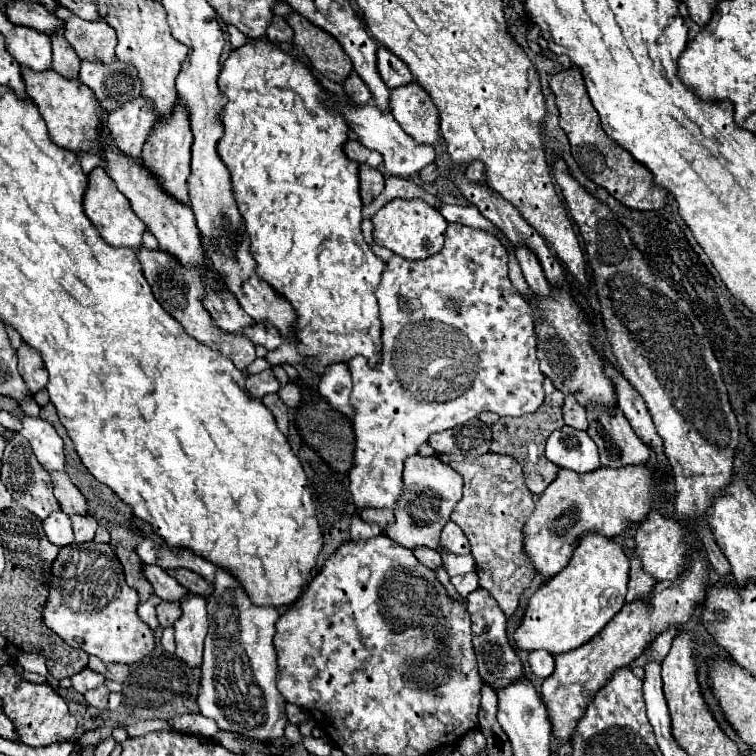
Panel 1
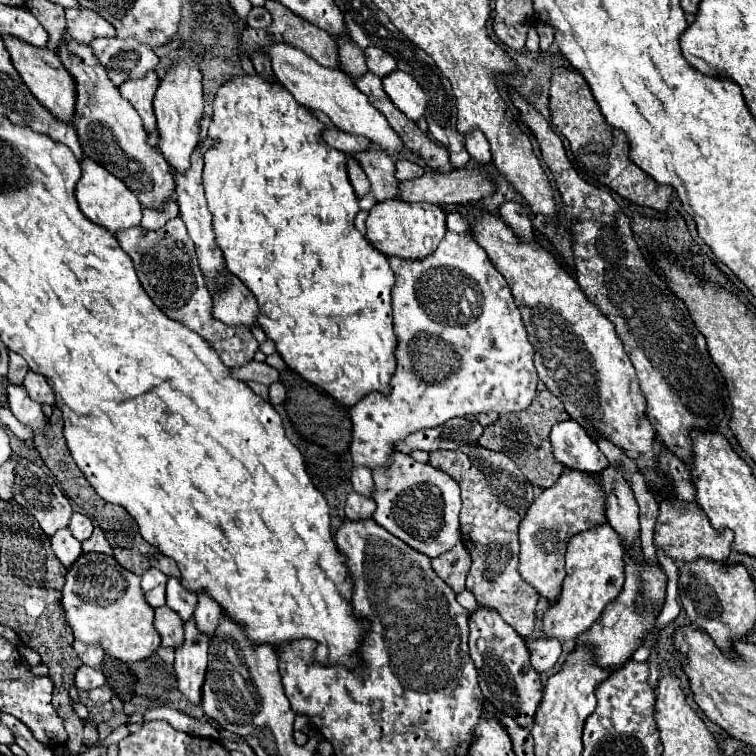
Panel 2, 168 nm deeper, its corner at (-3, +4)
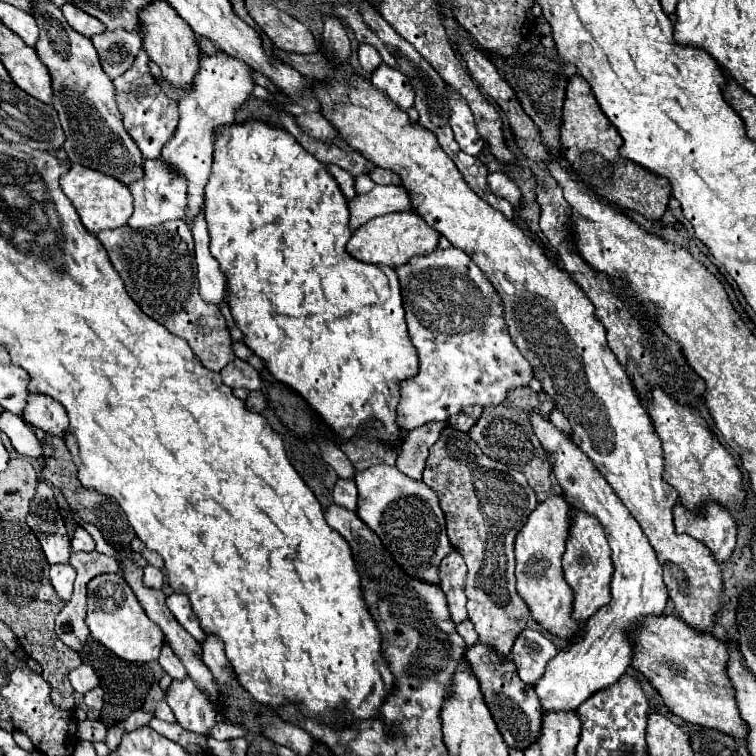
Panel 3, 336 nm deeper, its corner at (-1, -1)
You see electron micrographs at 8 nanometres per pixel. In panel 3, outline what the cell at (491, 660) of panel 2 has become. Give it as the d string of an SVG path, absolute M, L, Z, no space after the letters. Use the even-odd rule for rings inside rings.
M476 643L468 647L466 651L466 661L476 675L480 689L484 693L484 701L506 741L508 747L516 749L526 749L538 739L540 727L542 727L542 707L540 699L536 699L534 687L528 683L522 683L522 679L516 675L516 665L512 663L510 657L500 657L492 647L486 647L486 643Z

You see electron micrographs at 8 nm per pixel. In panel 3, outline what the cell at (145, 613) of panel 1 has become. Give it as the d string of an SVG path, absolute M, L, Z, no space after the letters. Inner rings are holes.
M146 565L144 567L144 585L150 589L162 589L164 587L164 573L156 567Z

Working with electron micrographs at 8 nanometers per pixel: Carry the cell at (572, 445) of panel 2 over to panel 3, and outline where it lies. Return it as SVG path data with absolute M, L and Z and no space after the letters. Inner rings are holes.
M554 409L552 411L552 417L550 417L550 421L554 423L554 427L558 427L564 435L570 435L572 433L572 429L570 429L570 423L568 423L568 419L558 411L558 409Z

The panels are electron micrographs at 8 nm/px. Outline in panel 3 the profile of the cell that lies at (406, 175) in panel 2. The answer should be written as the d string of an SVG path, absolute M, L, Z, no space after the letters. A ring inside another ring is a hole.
M376 167L370 177L378 185L400 185L402 183L400 175L396 175L394 171L388 171L388 169L380 169L380 167Z

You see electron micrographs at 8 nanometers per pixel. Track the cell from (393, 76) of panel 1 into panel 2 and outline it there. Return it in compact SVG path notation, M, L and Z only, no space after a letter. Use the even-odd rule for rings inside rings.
M370 46L364 50L364 58L366 58L366 64L368 64L368 70L374 72L376 76L384 78L386 74L390 74L392 70L396 70L396 62L394 58L390 58L390 54L386 54L384 50L376 48L376 46Z

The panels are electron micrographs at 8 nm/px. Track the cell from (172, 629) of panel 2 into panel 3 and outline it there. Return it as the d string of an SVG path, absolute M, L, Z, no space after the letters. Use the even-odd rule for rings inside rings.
M166 641L164 647L162 647L162 653L160 653L158 663L162 665L162 669L164 669L172 679L184 679L184 677L186 677L184 665L180 663L180 659L176 659L176 653L172 651L172 647L170 647L168 641Z

